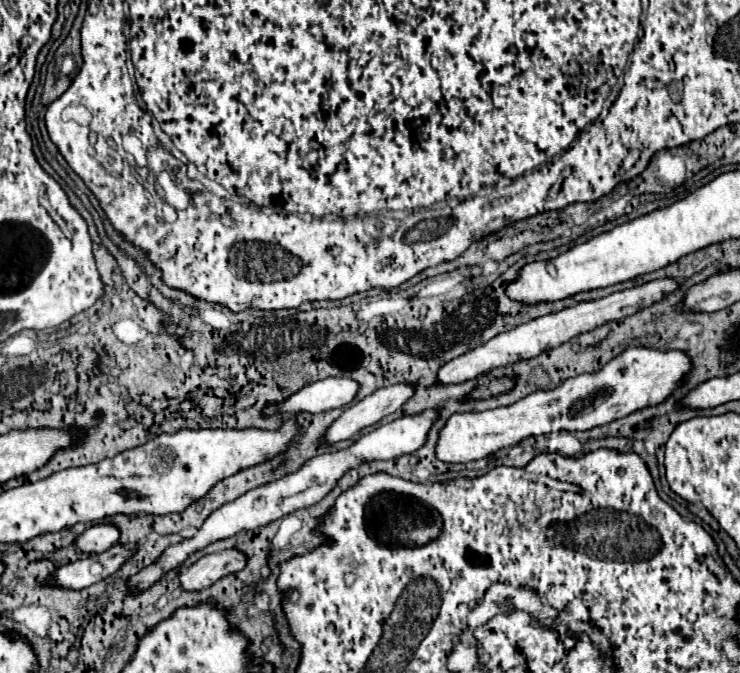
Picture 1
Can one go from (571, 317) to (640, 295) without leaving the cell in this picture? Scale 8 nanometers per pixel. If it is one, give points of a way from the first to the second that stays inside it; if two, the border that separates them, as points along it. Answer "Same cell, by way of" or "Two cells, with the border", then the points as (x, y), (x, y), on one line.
Same cell, by way of (606, 310)

